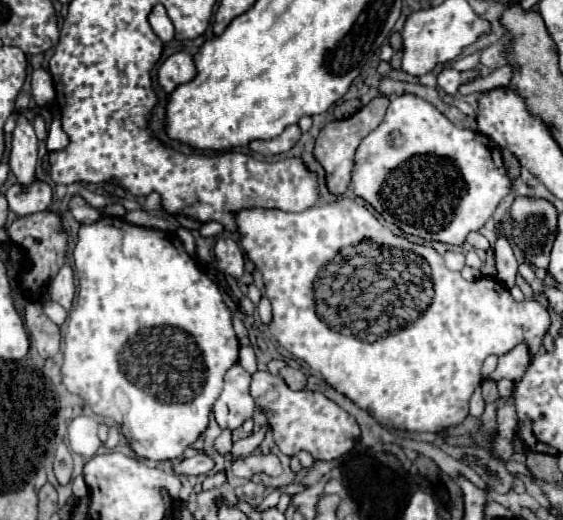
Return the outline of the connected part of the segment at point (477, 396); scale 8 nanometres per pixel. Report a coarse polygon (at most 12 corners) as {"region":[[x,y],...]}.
{"region":[[477,388],[471,396],[471,416],[481,416],[485,402],[481,390]]}

